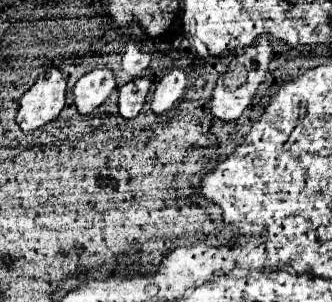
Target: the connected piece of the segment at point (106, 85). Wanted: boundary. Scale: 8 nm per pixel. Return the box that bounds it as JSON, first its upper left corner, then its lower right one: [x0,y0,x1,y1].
[72,69,116,115]

